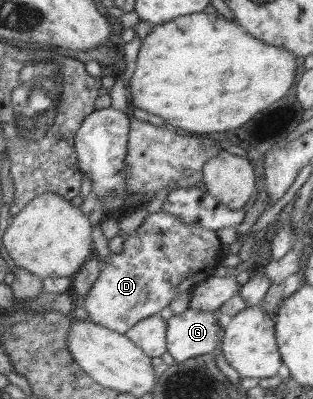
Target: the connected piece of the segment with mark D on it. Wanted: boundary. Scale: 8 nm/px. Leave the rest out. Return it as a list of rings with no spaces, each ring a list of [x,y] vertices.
[[[161,210],[147,216],[145,222],[123,242],[121,252],[111,252],[109,259],[101,264],[99,277],[95,279],[93,288],[81,302],[88,313],[89,320],[123,335],[141,319],[159,315],[160,311],[174,301],[175,297],[193,292],[194,288],[200,285],[199,283],[213,276],[217,265],[222,265],[222,243],[215,232],[199,224],[183,222],[175,214],[161,212]]]

